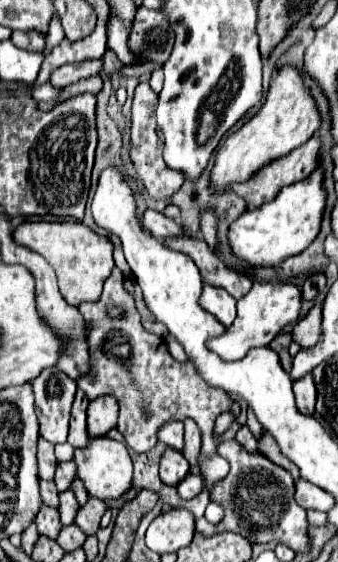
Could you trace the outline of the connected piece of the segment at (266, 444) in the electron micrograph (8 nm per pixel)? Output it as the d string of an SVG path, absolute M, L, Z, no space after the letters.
M264 434L264 438L262 438L260 444L258 444L258 450L260 450L262 454L270 456L270 460L274 460L274 464L280 464L282 468L290 470L290 474L292 474L296 480L300 478L300 470L298 470L298 466L296 466L292 460L288 460L288 458L280 452L278 444L274 442L274 438L272 438L270 434Z

